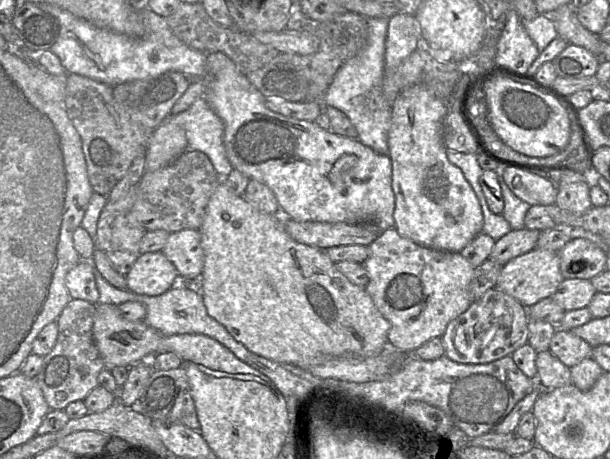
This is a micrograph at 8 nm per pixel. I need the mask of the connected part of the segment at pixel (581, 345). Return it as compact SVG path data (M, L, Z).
M558 327L550 341L549 351L571 368L585 358L592 358L593 347L572 331Z

